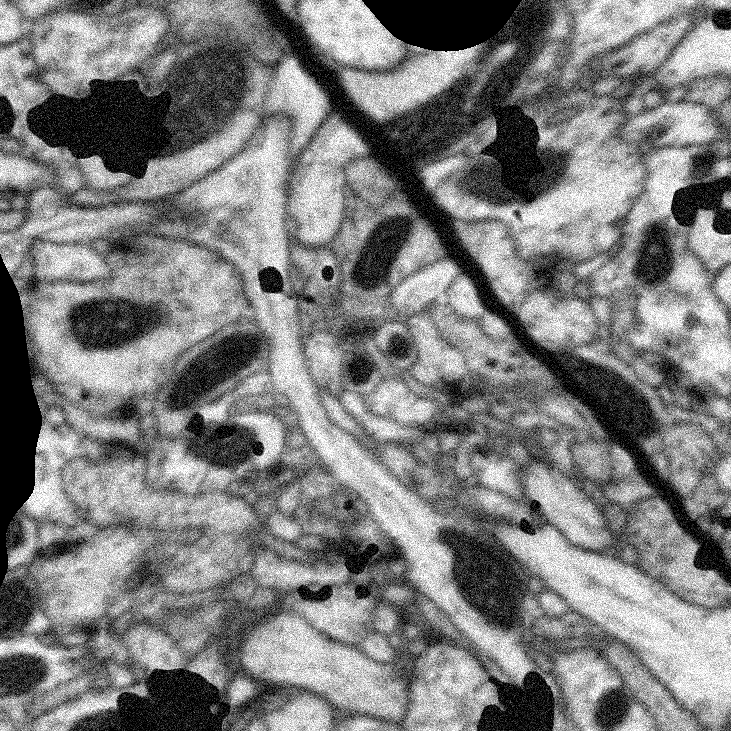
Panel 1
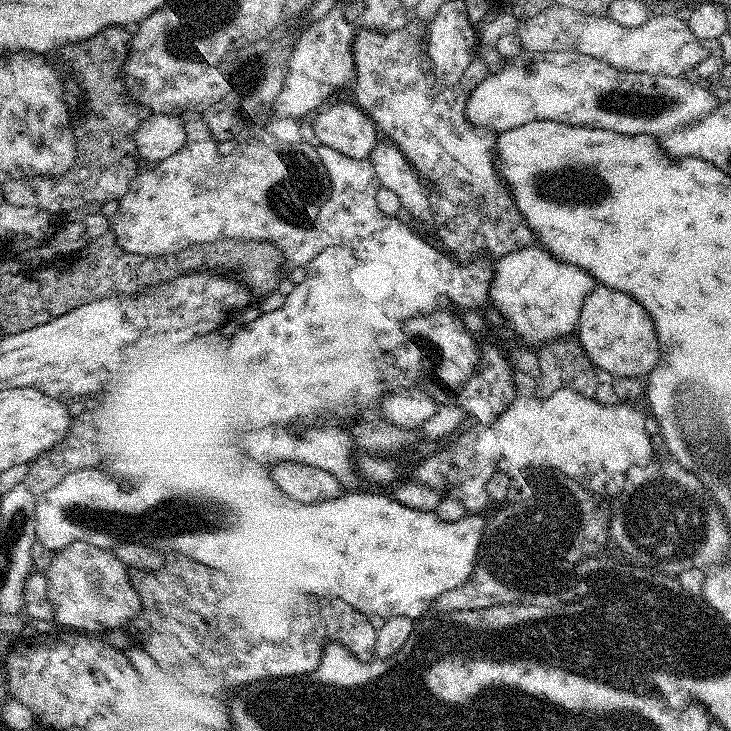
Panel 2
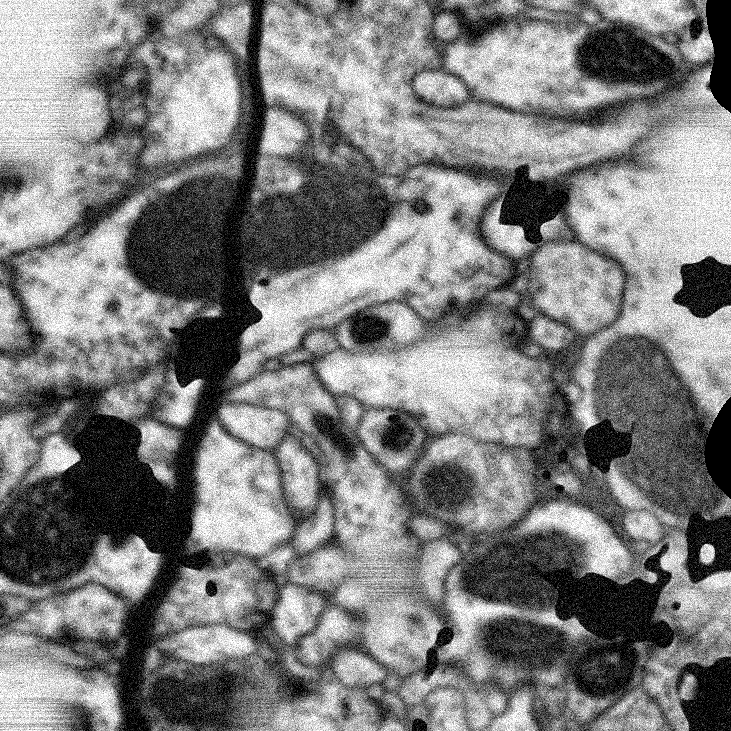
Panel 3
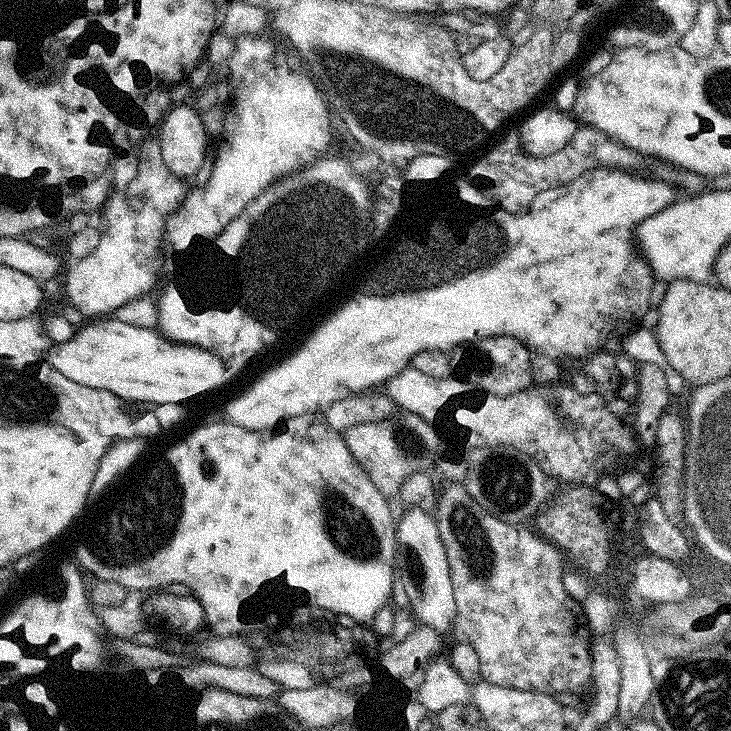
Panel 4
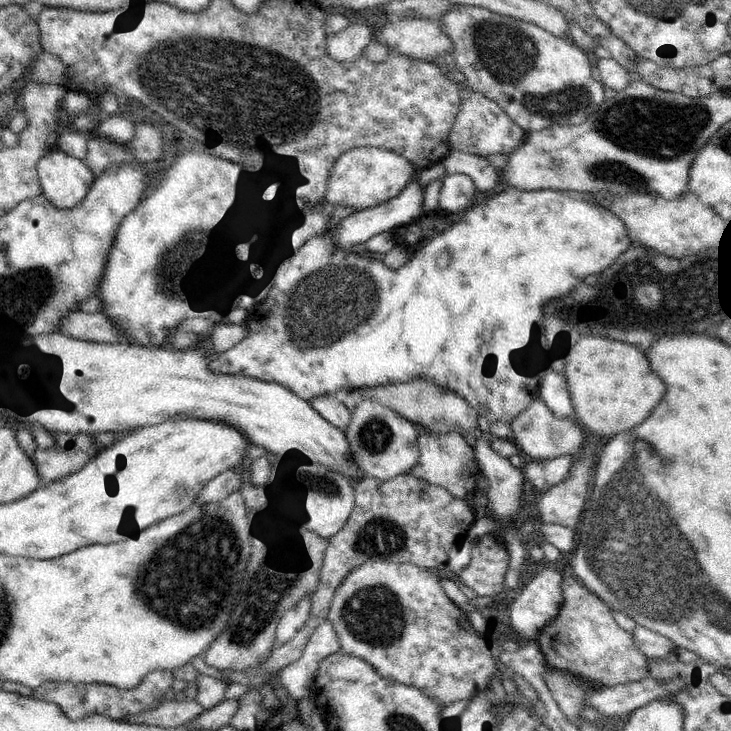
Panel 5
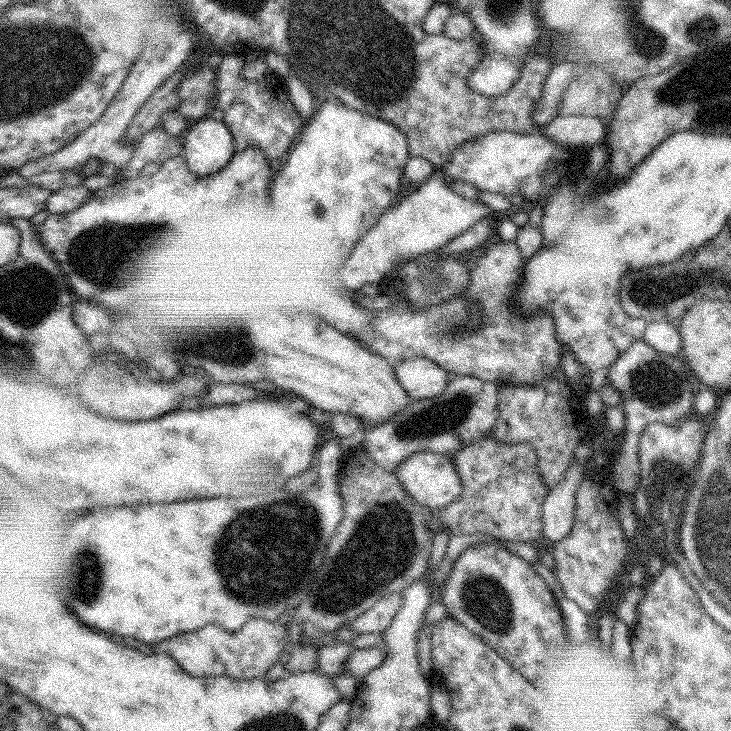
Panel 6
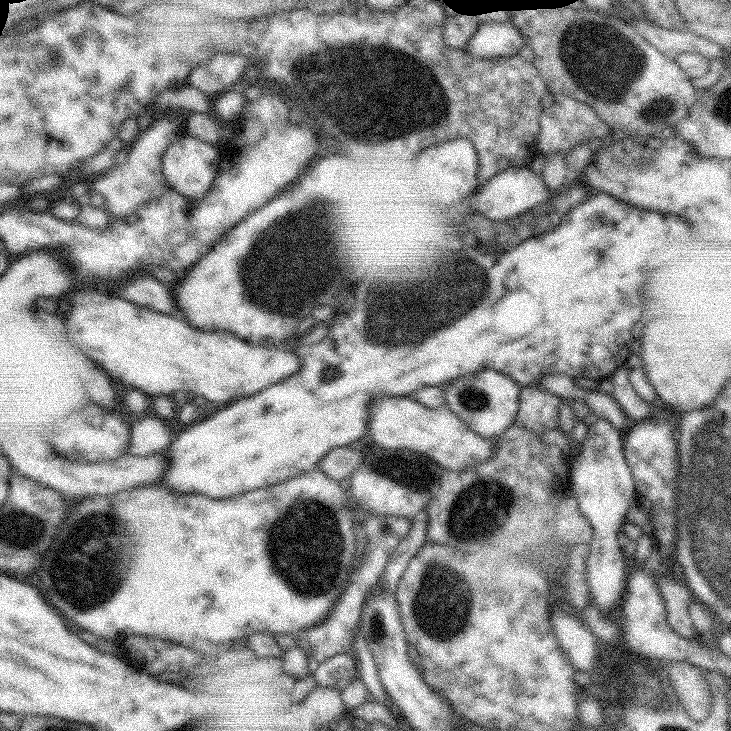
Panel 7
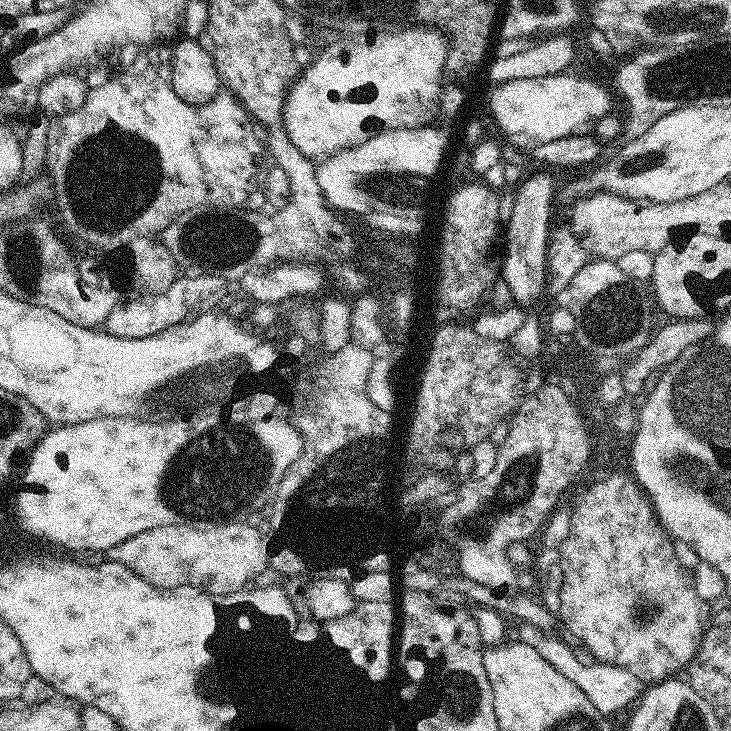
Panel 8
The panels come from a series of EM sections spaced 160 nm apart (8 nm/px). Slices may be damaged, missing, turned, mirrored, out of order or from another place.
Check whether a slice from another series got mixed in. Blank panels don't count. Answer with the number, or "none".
1

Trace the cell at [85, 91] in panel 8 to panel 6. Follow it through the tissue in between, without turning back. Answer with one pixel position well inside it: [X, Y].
[67, 200]

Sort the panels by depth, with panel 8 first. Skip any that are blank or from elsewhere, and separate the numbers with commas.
8, 6, 5, 7, 4, 3, 2

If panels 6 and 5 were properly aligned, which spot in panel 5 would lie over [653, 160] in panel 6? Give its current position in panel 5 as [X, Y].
[536, 194]

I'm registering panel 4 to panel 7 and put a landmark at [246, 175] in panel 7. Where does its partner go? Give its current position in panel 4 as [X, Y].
[238, 145]

